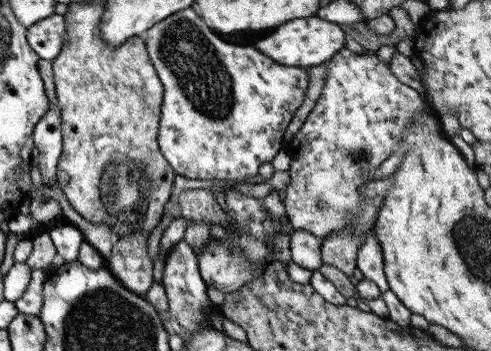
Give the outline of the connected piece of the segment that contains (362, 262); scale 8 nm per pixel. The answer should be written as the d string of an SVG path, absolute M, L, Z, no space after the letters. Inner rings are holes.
M373 227L370 232L365 233L364 240L360 243L357 253L357 268L361 270L364 278L379 286L381 294L389 289L384 272L384 253L382 253L378 239L373 234Z

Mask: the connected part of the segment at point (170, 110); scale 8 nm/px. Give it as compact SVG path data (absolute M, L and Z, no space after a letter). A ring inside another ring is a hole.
M192 7L157 22L143 37L164 89L158 145L176 175L197 180L245 180L257 176L260 165L271 162L284 149L286 128L302 106L310 84L307 69L276 64L250 46L226 44Z

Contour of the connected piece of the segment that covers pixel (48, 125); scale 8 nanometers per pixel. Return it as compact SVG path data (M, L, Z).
M49 104L50 110L44 113L44 118L34 128L33 140L35 149L41 154L39 168L44 185L57 184L56 175L58 159L62 155L63 137L61 124L61 111L56 104Z

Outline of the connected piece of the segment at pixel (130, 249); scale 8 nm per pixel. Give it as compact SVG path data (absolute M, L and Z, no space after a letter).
M140 233L117 237L112 254L106 258L109 271L133 293L145 296L154 282L153 262L148 256L148 240Z

